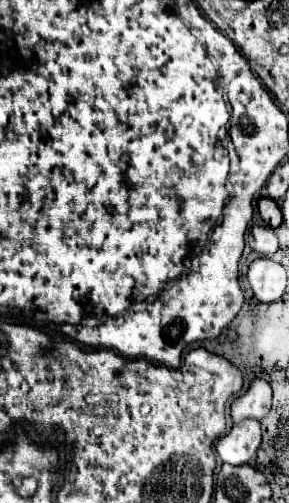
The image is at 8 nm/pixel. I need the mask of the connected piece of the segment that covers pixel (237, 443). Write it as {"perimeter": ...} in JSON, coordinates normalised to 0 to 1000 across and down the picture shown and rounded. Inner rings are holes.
{"perimeter":[[[844,837],[844,845],[810,845],[782,869],[761,869],[747,897],[775,920],[851,924],[886,909],[907,881],[907,857],[893,837]]]}

